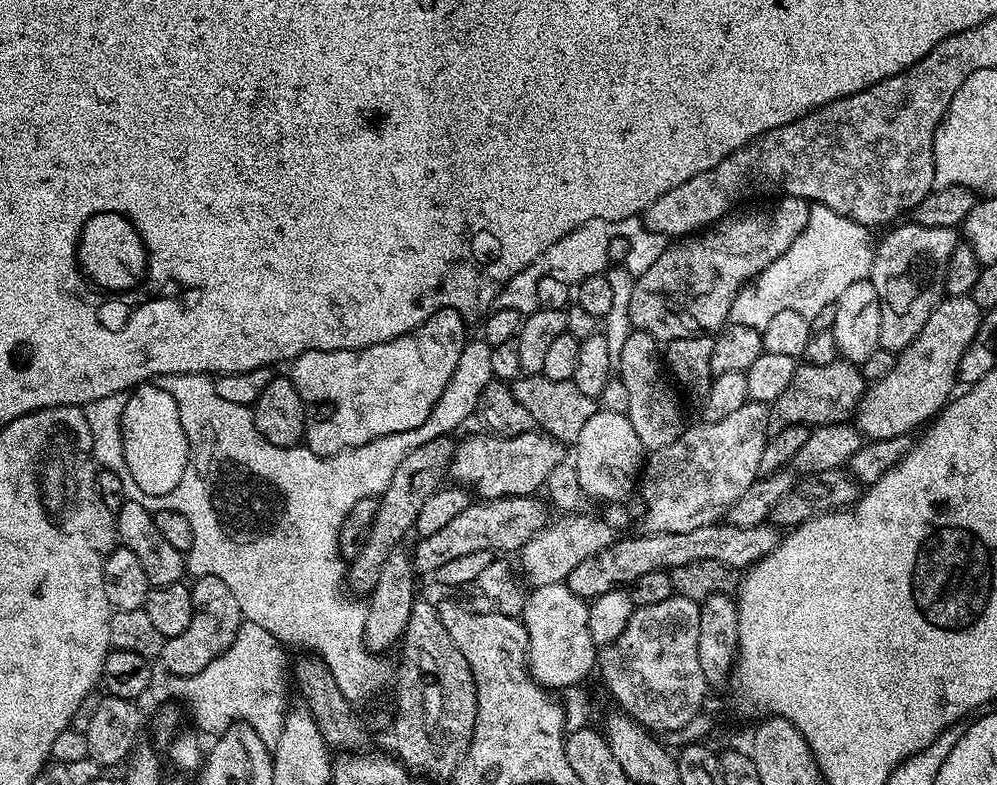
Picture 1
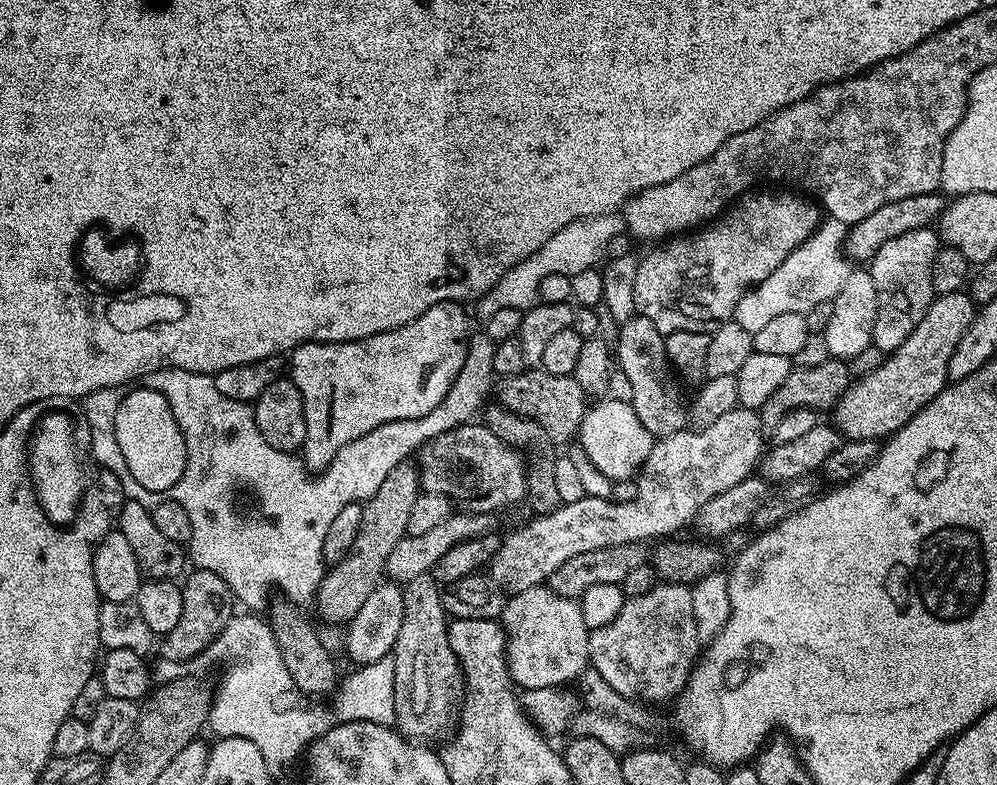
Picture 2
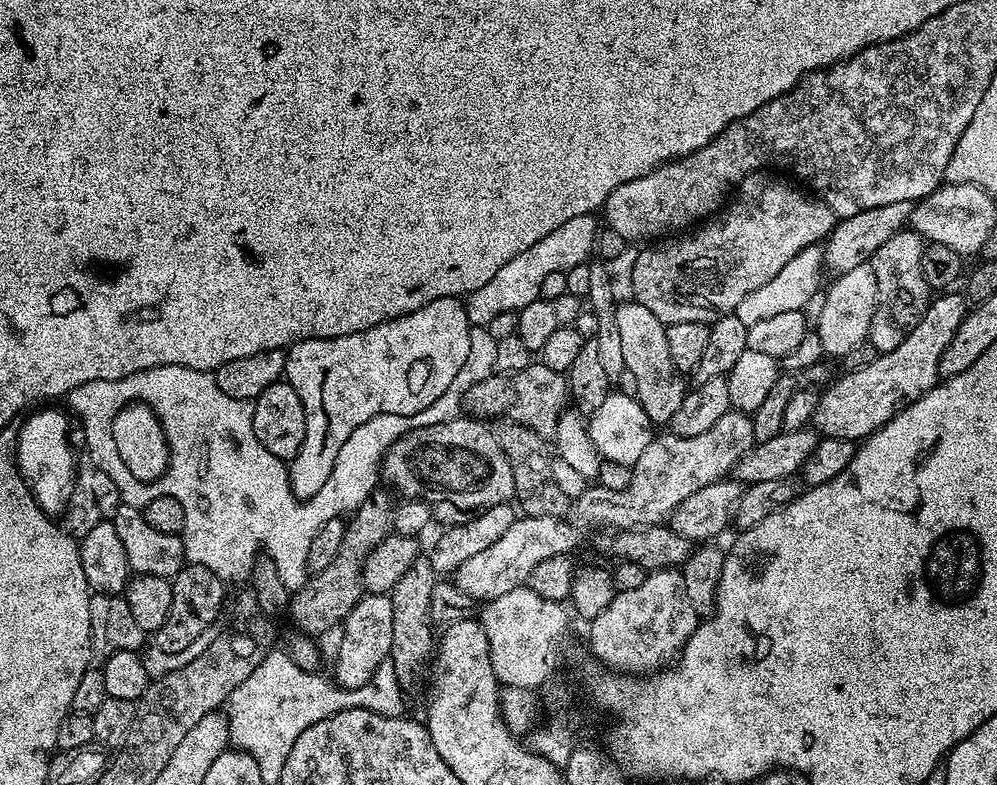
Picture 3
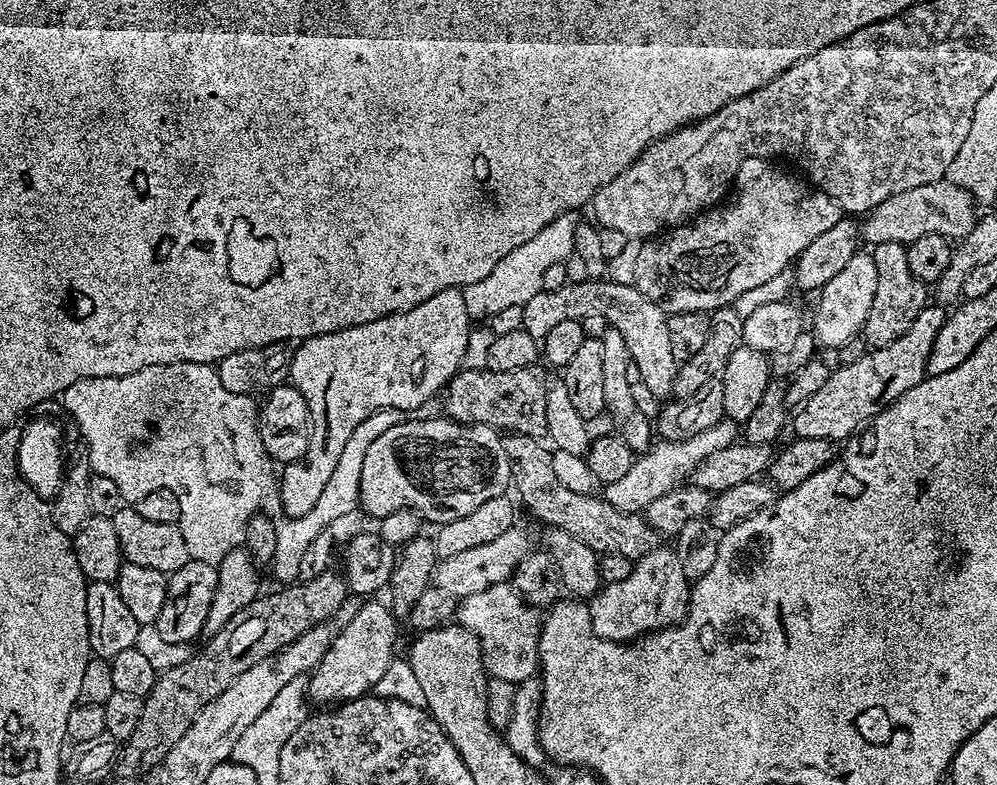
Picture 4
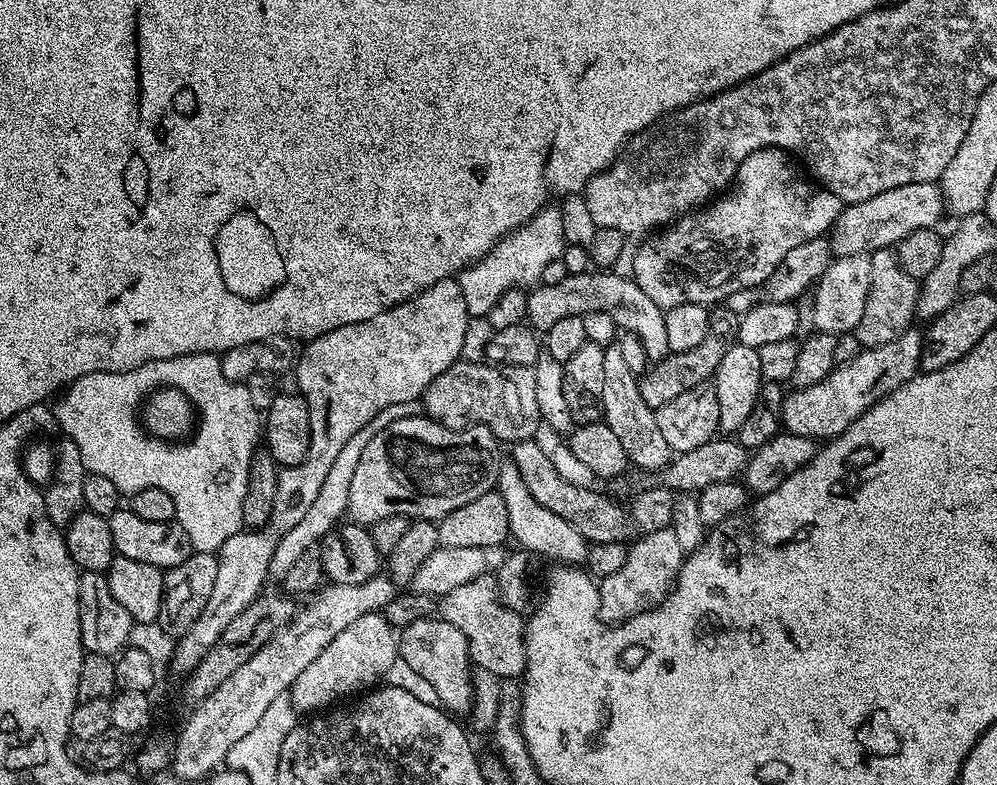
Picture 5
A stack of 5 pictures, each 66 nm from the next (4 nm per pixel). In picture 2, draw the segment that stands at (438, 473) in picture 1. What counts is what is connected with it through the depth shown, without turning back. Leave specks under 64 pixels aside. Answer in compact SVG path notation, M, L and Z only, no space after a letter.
M405 462L394 466L390 474L386 474L382 486L374 490L369 500L363 501L362 526L358 526L358 538L354 538L354 546L342 558L342 562L331 565L324 573L324 580L316 591L315 603L320 603L320 616L328 624L347 625L362 610L366 598L374 594L374 590L385 579L384 566L390 558L390 550L400 539L408 535L410 510L419 498L422 489L417 465Z

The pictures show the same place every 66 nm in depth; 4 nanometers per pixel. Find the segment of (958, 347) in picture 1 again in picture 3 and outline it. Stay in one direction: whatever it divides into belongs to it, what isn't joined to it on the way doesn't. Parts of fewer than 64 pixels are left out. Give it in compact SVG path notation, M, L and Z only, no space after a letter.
M948 290L937 296L940 297L929 303L924 317L902 338L902 346L877 354L858 370L840 374L824 393L819 393L812 424L821 437L863 441L892 419L901 405L914 403L937 384L942 354L966 315L966 300L961 293L960 297L956 290Z

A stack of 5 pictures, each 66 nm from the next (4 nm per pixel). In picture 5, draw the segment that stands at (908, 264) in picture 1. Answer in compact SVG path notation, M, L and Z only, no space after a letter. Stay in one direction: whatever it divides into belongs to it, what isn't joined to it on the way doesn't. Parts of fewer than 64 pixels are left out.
M883 248L870 255L870 294L866 294L866 310L862 310L862 318L855 328L858 342L864 348L882 346L886 342L894 342L903 332L913 327L912 320L917 319L916 303L920 285L898 262L892 248Z

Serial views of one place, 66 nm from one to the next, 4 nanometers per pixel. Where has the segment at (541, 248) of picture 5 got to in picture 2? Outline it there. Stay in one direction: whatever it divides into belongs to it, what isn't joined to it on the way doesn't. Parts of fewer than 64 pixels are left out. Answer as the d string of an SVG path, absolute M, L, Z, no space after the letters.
M615 215L592 216L592 224L588 224L588 236L584 236L584 252L588 252L588 256L584 256L584 260L580 260L580 252L576 252L576 248L580 248L580 240L576 240L576 228L580 228L580 223L576 220L570 222L570 226L562 226L562 230L558 230L558 234L554 234L554 238L548 239L546 246L542 246L542 250L534 250L534 254L530 254L530 258L526 258L518 266L514 266L509 272L502 274L502 278L498 278L495 286L485 296L481 296L475 305L477 314L481 316L480 320L485 322L492 315L497 314L498 310L505 310L506 307L521 310L531 308L538 300L536 295L538 282L542 282L542 278L552 274L552 268L560 268L560 274L564 274L564 268L568 268L568 276L572 277L572 268L586 271L599 265L606 256L604 242L612 236L619 235L620 232L620 224Z

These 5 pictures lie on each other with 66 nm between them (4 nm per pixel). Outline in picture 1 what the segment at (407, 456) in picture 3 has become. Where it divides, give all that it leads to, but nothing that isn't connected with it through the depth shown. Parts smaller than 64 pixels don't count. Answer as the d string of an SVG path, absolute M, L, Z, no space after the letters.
M533 430L517 436L497 436L495 434L483 434L484 436L468 436L464 441L456 444L452 460L448 463L448 476L457 485L465 489L476 488L476 496L481 500L497 500L503 496L534 496L547 485L550 478L550 470L554 466L565 463L565 445L549 436L547 432Z

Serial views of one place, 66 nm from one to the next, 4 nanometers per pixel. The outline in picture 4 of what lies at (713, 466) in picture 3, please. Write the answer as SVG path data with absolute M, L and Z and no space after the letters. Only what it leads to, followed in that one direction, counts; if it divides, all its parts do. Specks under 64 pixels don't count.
M727 418L710 426L710 430L702 430L702 434L696 434L689 440L661 439L659 442L653 443L647 452L637 455L633 459L626 478L618 478L618 482L607 485L603 489L603 499L623 512L643 513L644 509L650 506L650 502L654 502L654 498L662 498L662 494L670 494L674 489L681 487L710 454L715 454L718 450L725 450L737 443L737 440L737 425Z

